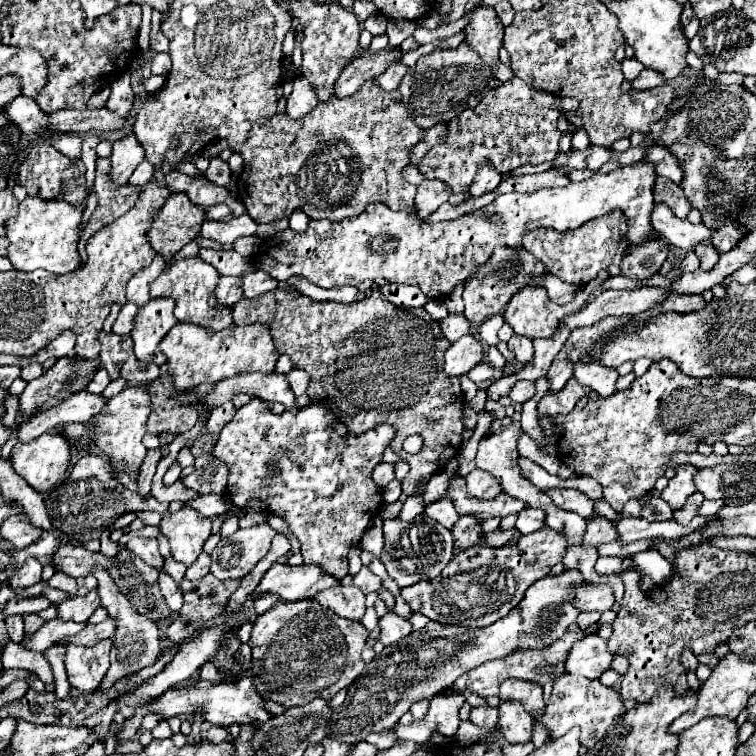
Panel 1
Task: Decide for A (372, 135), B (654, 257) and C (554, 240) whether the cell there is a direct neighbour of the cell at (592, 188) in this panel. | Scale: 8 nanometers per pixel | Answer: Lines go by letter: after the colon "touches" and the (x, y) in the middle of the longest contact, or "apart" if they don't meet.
A: touches (362, 212)
B: touches (639, 243)
C: touches (582, 224)

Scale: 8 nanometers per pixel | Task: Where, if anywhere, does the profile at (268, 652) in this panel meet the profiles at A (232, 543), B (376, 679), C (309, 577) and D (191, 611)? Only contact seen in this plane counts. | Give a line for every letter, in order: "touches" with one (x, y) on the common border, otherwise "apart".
A: apart
B: touches (358, 676)
C: touches (297, 600)
D: apart

